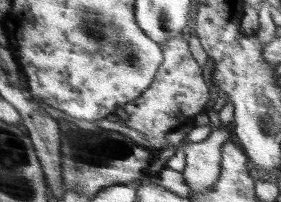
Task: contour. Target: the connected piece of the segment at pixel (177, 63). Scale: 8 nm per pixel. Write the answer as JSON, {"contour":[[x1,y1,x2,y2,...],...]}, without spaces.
{"contour":[[176,36,175,39,159,44,162,45,165,59,154,77,154,83,138,99,132,100,131,103,113,114,117,117,118,124,145,134,148,141,142,146,149,148,154,153,165,151,165,146,167,146,165,136,173,128,193,120,209,104,209,86,205,84,205,80,201,76,201,68,193,60,193,56,187,48,187,40,181,36]]}

